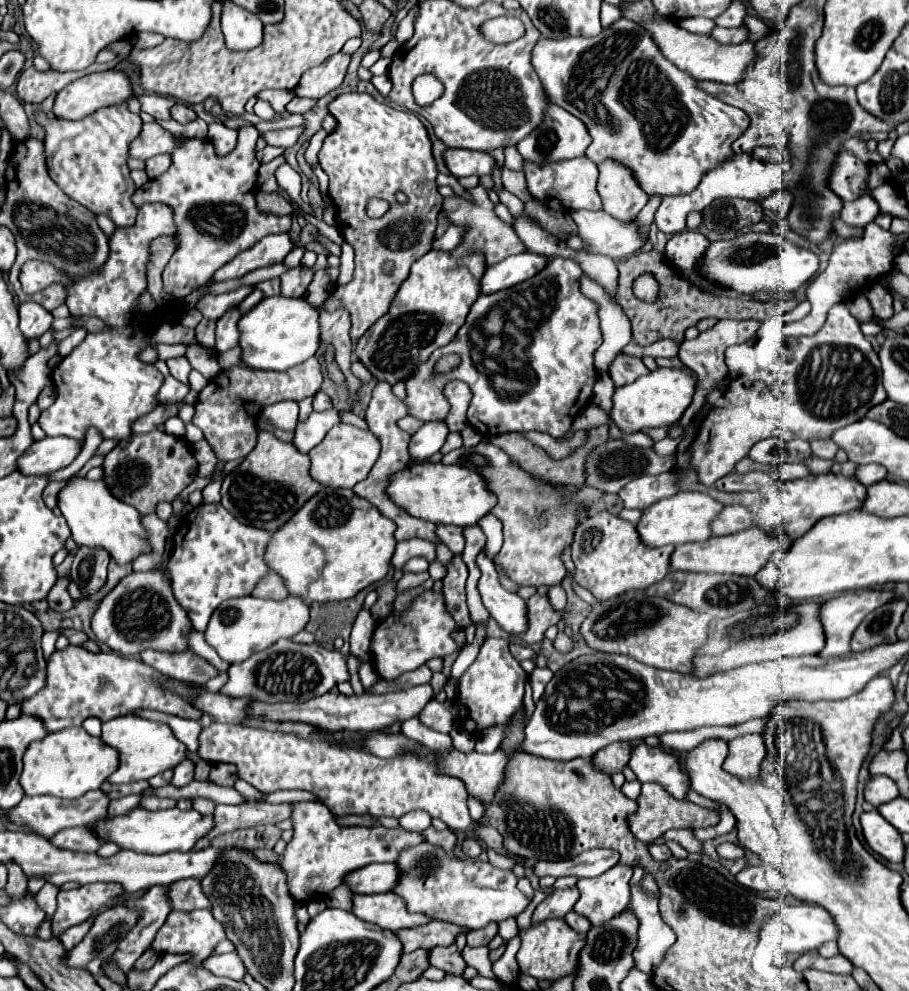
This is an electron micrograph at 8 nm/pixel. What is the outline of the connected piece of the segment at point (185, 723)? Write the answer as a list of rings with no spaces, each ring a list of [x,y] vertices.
[[[140,710],[138,714],[148,718],[148,720],[168,724],[170,730],[182,740],[182,744],[190,752],[196,752],[196,734],[200,734],[200,728],[202,728],[200,722],[186,720],[186,718],[180,718],[180,716],[172,716],[172,714],[166,714],[166,712],[156,712],[156,710]]]

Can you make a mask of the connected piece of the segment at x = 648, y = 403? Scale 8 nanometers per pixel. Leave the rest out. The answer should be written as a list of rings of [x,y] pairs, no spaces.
[[[658,368],[638,378],[632,384],[616,388],[614,392],[614,408],[610,412],[612,422],[624,432],[634,434],[642,428],[658,428],[672,426],[680,420],[682,412],[690,406],[696,390],[696,374],[690,368]]]

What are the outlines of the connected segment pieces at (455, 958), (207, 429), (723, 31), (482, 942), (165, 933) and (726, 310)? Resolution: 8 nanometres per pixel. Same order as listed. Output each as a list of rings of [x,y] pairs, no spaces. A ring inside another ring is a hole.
[[[450,944],[450,946],[436,946],[430,950],[430,956],[428,956],[430,964],[436,966],[436,968],[442,968],[444,972],[448,974],[462,974],[462,970],[466,968],[466,962],[460,954],[460,950],[456,948],[456,944]]]
[[[316,356],[286,372],[252,370],[246,364],[232,366],[228,370],[222,370],[216,378],[212,378],[208,386],[198,394],[192,424],[202,430],[204,440],[212,446],[218,460],[230,462],[230,460],[244,458],[256,446],[256,434],[258,434],[256,416],[262,412],[262,408],[266,404],[274,404],[280,400],[300,402],[306,396],[316,394],[322,386],[322,380],[324,380],[324,370],[320,358]],[[250,400],[252,400],[252,414],[250,414]]]
[[[714,26],[710,36],[714,40],[718,40],[720,44],[740,44],[740,42],[744,42],[748,38],[748,30],[744,26],[740,26],[740,28],[720,28],[720,26]]]
[[[492,922],[480,930],[470,930],[468,932],[468,946],[488,946],[488,942],[496,936],[498,924]]]
[[[210,910],[170,912],[154,938],[152,948],[158,954],[194,954],[194,962],[200,962],[206,960],[224,938],[224,928]]]
[[[648,250],[648,252],[638,252],[630,256],[628,260],[618,262],[618,288],[616,288],[616,300],[624,308],[626,316],[632,322],[632,332],[634,332],[634,342],[638,346],[648,346],[656,340],[662,338],[674,338],[674,340],[684,340],[684,332],[690,326],[696,326],[704,318],[732,318],[732,320],[766,320],[776,314],[784,314],[796,306],[794,300],[772,300],[768,304],[760,304],[754,300],[746,298],[728,298],[728,296],[714,296],[710,292],[704,292],[700,288],[694,288],[686,278],[680,276],[680,272],[666,260],[666,256],[658,250]],[[650,274],[656,278],[660,290],[654,302],[644,302],[634,296],[632,284],[636,276]]]

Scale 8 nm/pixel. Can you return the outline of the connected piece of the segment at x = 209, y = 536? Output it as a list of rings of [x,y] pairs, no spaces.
[[[202,504],[192,508],[182,520],[174,536],[174,548],[168,560],[172,590],[180,606],[188,612],[192,626],[206,630],[212,612],[228,598],[248,596],[260,576],[268,574],[264,564],[264,548],[270,532],[238,522],[222,504]]]

